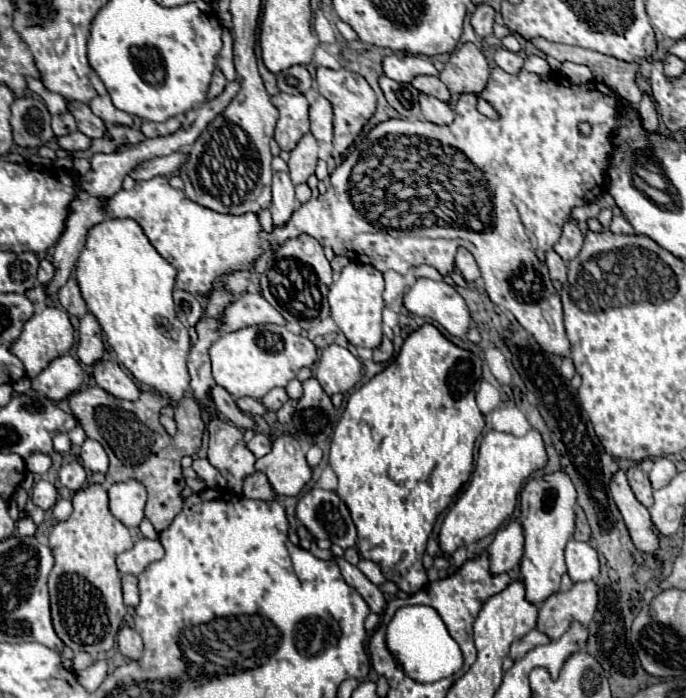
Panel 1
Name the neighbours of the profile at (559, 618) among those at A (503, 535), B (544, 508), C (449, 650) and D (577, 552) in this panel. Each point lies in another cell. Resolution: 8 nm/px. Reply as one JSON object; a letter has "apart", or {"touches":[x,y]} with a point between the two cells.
{"A":"apart","B":{"touches":[545,600]},"C":"apart","D":{"touches":[584,580]}}

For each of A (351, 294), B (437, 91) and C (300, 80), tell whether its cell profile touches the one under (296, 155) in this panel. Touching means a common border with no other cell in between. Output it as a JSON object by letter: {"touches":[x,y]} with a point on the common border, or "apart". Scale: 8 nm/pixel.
{"A":"apart","B":"apart","C":"apart"}

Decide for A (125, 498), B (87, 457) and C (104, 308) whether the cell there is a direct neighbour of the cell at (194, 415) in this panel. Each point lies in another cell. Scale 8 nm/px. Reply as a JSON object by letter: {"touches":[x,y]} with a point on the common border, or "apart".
{"A":{"touches":[141,484]},"B":{"touches":[104,449]},"C":{"touches":[174,412]}}

